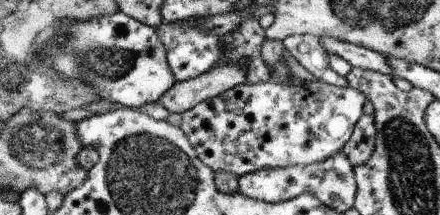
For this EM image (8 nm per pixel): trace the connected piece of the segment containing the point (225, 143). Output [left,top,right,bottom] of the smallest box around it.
[180,79,368,177]

